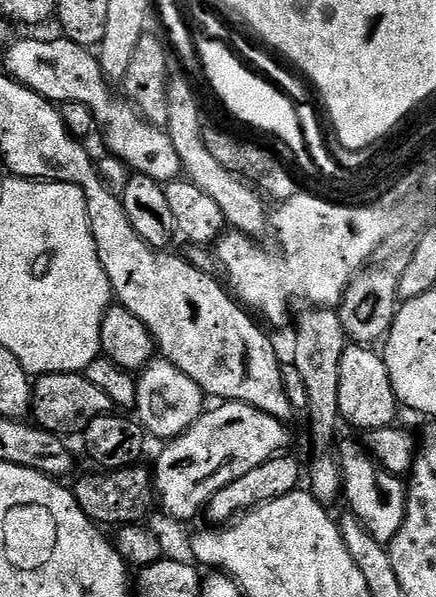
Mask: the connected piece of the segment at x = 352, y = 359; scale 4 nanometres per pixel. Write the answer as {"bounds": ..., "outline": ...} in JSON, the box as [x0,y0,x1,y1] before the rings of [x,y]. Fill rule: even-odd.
{"bounds":[340,343,401,430],"outline":[[[352,343],[341,358],[340,417],[355,428],[370,430],[395,424],[398,412],[401,412],[401,405],[395,397],[393,382],[389,382],[389,370],[382,355],[374,347]]]}

